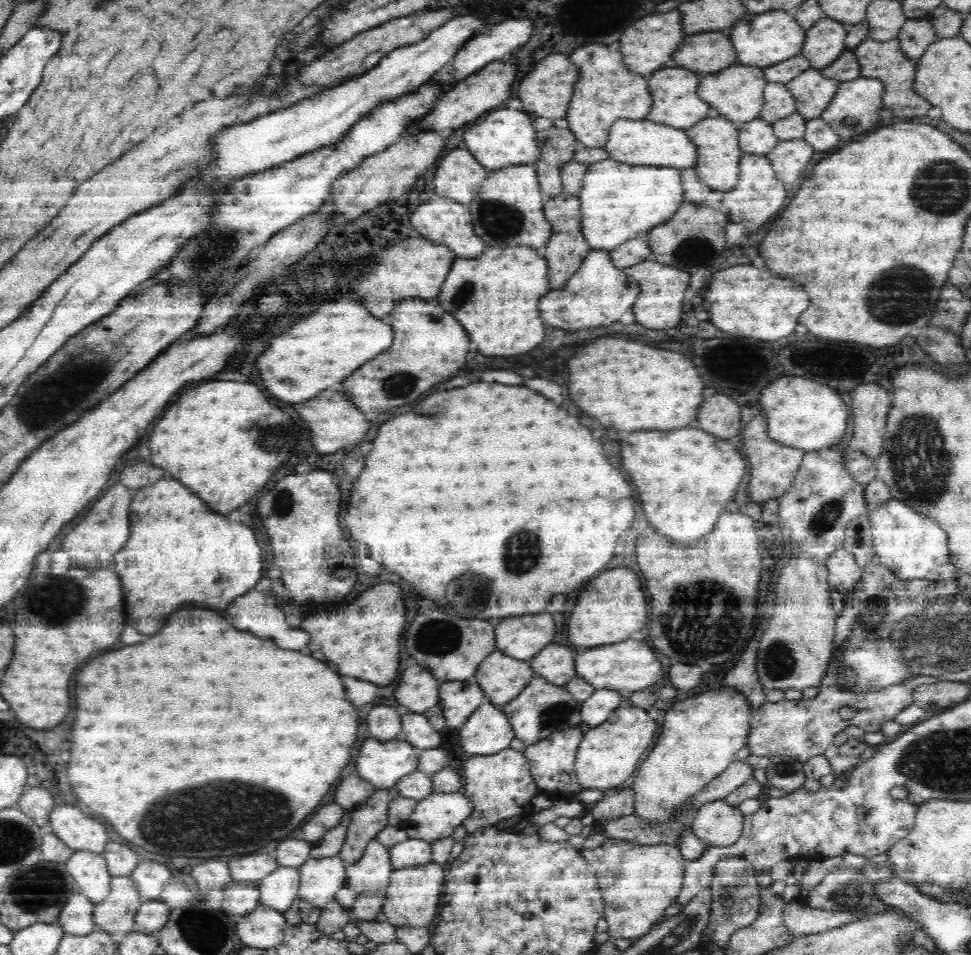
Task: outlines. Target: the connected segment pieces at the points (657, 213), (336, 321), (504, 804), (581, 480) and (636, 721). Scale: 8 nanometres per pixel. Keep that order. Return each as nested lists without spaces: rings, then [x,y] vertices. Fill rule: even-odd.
[[[612,158],[601,159],[600,162],[590,163],[585,171],[577,200],[580,201],[581,232],[584,240],[593,249],[610,251],[618,244],[634,238],[640,232],[649,232],[654,226],[660,226],[676,214],[677,207],[684,200],[684,187],[680,179],[680,170],[669,166],[634,166],[618,162]]]
[[[328,300],[302,316],[284,334],[280,332],[258,358],[256,366],[272,396],[284,402],[304,402],[304,398],[312,398],[312,394],[344,382],[356,366],[370,362],[376,354],[388,350],[388,346],[392,346],[392,328],[384,320],[372,318],[360,302]]]
[[[511,748],[491,755],[472,755],[464,766],[464,780],[468,786],[464,786],[462,793],[473,806],[469,818],[463,822],[469,835],[485,827],[496,827],[499,822],[515,816],[525,817],[526,806],[541,794],[536,781],[532,780],[523,751]]]
[[[476,382],[476,384],[470,384],[470,386],[466,386],[466,388],[454,388],[454,390],[448,390],[448,392],[432,394],[432,396],[428,396],[426,400],[422,400],[412,412],[406,412],[406,414],[402,414],[402,416],[396,416],[396,418],[388,420],[388,422],[378,430],[378,436],[376,436],[374,442],[372,442],[374,448],[372,448],[372,452],[370,452],[368,458],[366,458],[366,468],[364,468],[364,472],[360,474],[360,478],[356,480],[356,484],[354,484],[354,488],[352,488],[352,492],[350,492],[350,498],[348,498],[348,504],[346,504],[346,512],[344,512],[342,520],[344,520],[348,532],[350,532],[350,536],[352,536],[354,540],[360,540],[360,542],[364,542],[364,544],[370,546],[370,552],[372,552],[372,558],[374,558],[374,560],[382,562],[390,572],[396,572],[396,574],[400,574],[404,580],[408,580],[410,584],[414,584],[414,588],[416,588],[422,596],[434,598],[440,606],[448,606],[448,614],[462,614],[460,618],[482,618],[482,620],[498,618],[498,616],[504,616],[504,614],[506,614],[504,604],[502,604],[502,608],[500,608],[500,600],[504,602],[506,598],[508,598],[508,600],[512,598],[514,602],[520,600],[520,604],[522,604],[522,610],[510,610],[510,614],[536,614],[536,612],[544,612],[544,608],[546,608],[546,604],[548,604],[546,600],[552,600],[554,594],[568,594],[568,592],[580,588],[586,580],[594,578],[598,572],[602,572],[602,570],[608,566],[608,562],[614,558],[614,546],[616,546],[618,538],[620,538],[626,530],[630,530],[632,520],[634,520],[636,500],[632,498],[634,494],[632,494],[632,488],[630,488],[626,476],[624,476],[618,468],[612,468],[612,466],[608,464],[608,460],[606,460],[604,454],[602,454],[602,444],[600,444],[598,440],[594,440],[590,434],[592,434],[592,432],[590,432],[588,428],[584,428],[576,416],[570,416],[566,410],[558,408],[552,400],[548,400],[548,398],[544,398],[544,396],[536,394],[534,390],[524,388],[524,386],[506,386],[506,384]]]
[[[629,704],[618,706],[600,726],[591,727],[581,739],[575,755],[574,771],[584,790],[573,799],[582,805],[596,804],[607,796],[604,791],[626,782],[636,772],[642,754],[648,752],[657,730],[647,710]]]

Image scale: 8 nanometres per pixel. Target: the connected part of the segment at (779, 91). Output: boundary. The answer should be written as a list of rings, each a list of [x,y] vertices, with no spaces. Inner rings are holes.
[[[769,82],[764,88],[764,106],[759,118],[773,123],[796,113],[796,101],[788,87],[782,83]]]

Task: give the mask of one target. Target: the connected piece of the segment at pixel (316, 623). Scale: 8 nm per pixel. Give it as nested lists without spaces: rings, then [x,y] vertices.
[[[386,582],[366,590],[344,610],[306,618],[302,628],[312,636],[308,644],[310,650],[322,652],[322,656],[334,662],[336,670],[344,676],[354,676],[380,686],[392,684],[400,672],[400,634],[404,634],[406,626],[402,596],[400,586]]]

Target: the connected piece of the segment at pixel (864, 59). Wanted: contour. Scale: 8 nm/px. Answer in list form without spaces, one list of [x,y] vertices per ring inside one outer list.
[[[866,39],[860,43],[860,46],[851,50],[856,57],[857,64],[860,65],[860,74],[862,77],[873,78],[884,85],[884,94],[882,94],[881,105],[884,109],[890,108],[894,116],[904,116],[904,118],[914,118],[914,116],[926,116],[932,104],[924,98],[920,98],[914,91],[913,76],[916,74],[916,61],[913,62],[900,49],[898,39],[880,42],[874,39]]]

